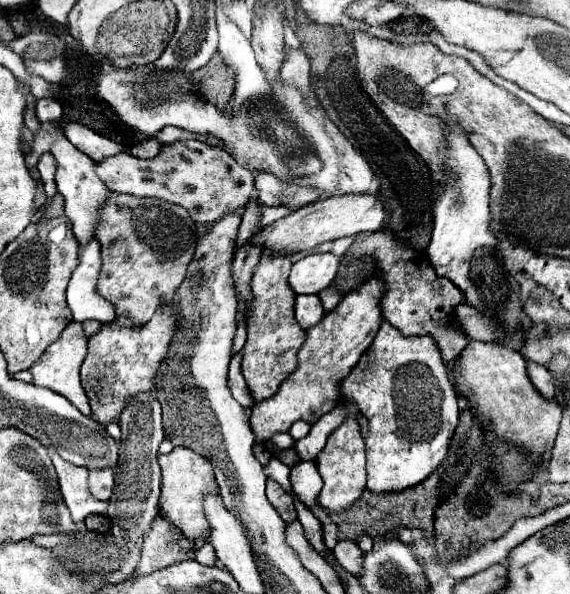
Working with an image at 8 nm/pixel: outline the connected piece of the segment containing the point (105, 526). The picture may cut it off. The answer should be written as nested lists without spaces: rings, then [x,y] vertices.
[[[89,516],[85,520],[87,530],[95,530],[95,532],[109,532],[111,530],[111,520],[107,516]]]

